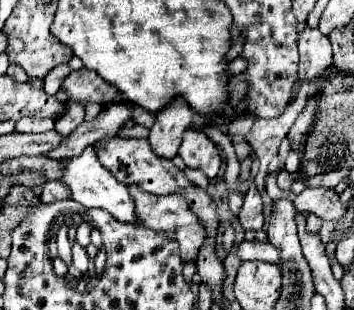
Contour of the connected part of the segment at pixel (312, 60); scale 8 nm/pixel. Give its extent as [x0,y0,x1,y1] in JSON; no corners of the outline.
[299,28,333,80]

